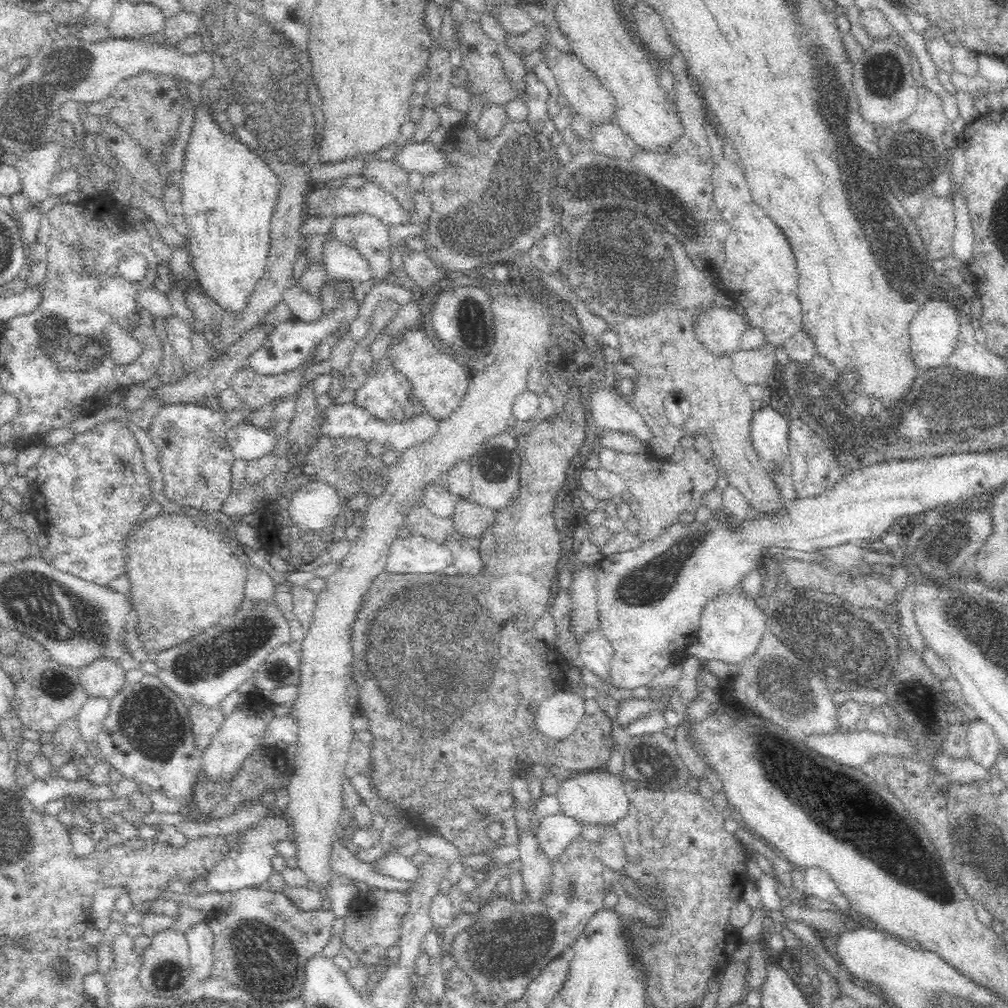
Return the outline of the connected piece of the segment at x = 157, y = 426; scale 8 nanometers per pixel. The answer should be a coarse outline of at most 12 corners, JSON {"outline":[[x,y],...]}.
{"outline":[[168,403],[145,429],[162,491],[220,512],[235,461],[221,411]]}

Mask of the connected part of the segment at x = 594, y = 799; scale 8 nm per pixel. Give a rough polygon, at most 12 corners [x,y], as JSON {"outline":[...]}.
{"outline":[[605,769],[562,777],[561,814],[581,828],[627,814],[623,780]]}

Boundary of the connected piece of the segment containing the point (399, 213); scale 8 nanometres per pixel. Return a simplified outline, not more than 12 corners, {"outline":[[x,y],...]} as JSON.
{"outline":[[365,180],[356,189],[316,185],[305,216],[368,212],[385,225],[412,212],[390,191]]}

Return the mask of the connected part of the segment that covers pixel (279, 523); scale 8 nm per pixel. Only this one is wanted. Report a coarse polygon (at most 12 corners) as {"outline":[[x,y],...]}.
{"outline":[[287,483],[260,514],[262,546],[301,567],[326,550],[317,531],[293,523]]}

